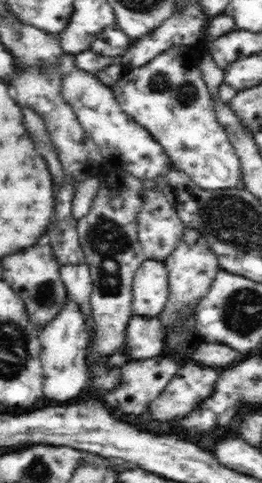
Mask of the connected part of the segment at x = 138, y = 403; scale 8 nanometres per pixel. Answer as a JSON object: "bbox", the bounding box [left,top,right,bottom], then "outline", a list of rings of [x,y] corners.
{"bbox":[96,350,178,416],"outline":[[[165,350],[158,356],[140,360],[135,359],[120,366],[119,375],[117,376],[118,382],[114,384],[112,390],[96,392],[96,394],[98,394],[108,406],[118,408],[120,412],[138,416],[149,410],[149,406],[158,399],[158,395],[162,394],[164,387],[175,374],[178,374],[178,364],[172,360],[172,354],[166,353]]]}

